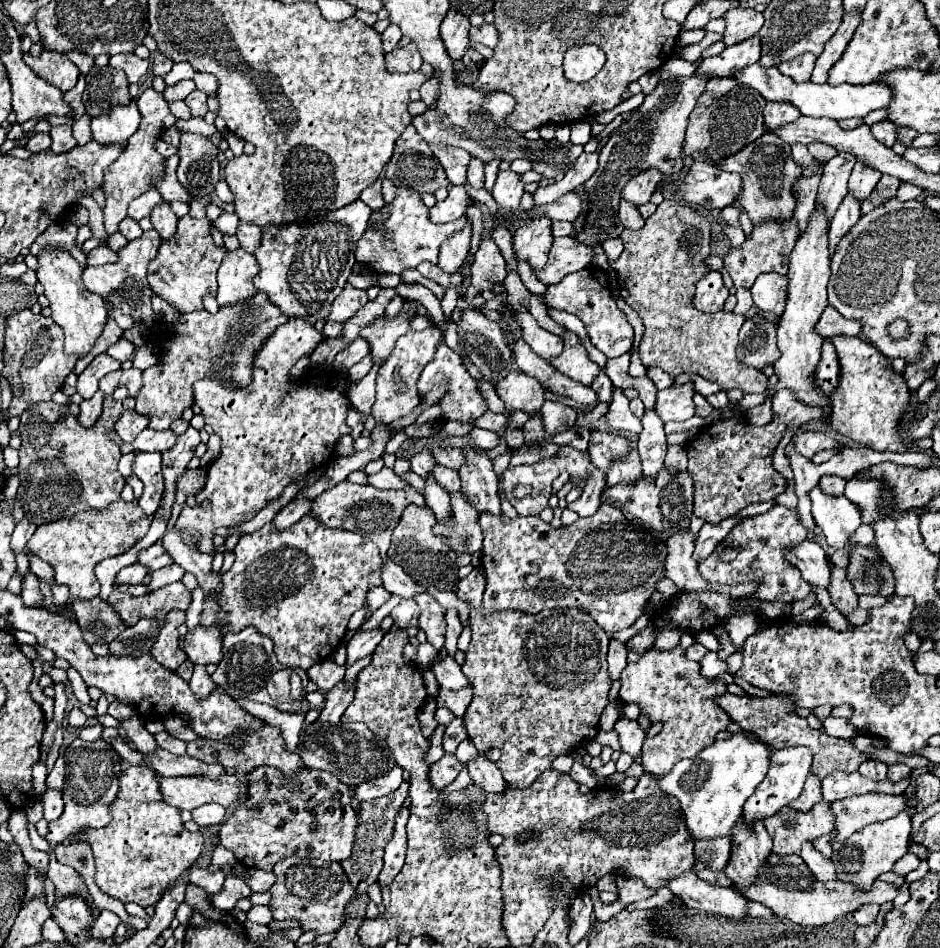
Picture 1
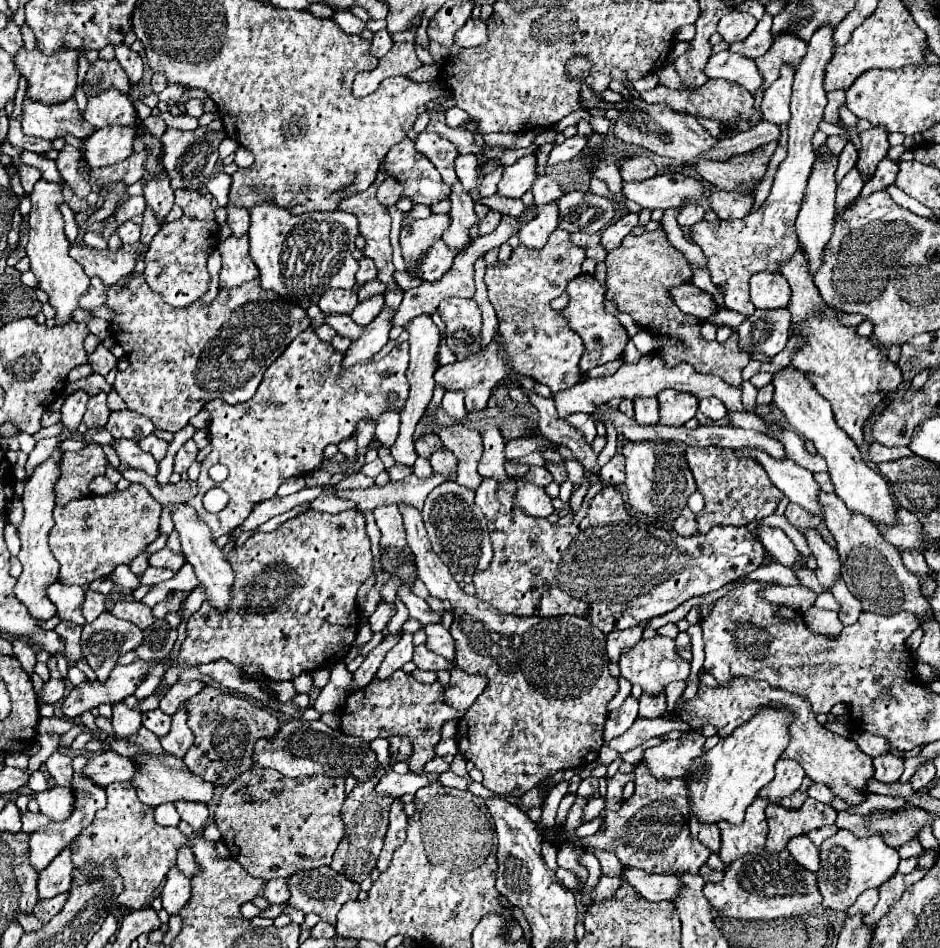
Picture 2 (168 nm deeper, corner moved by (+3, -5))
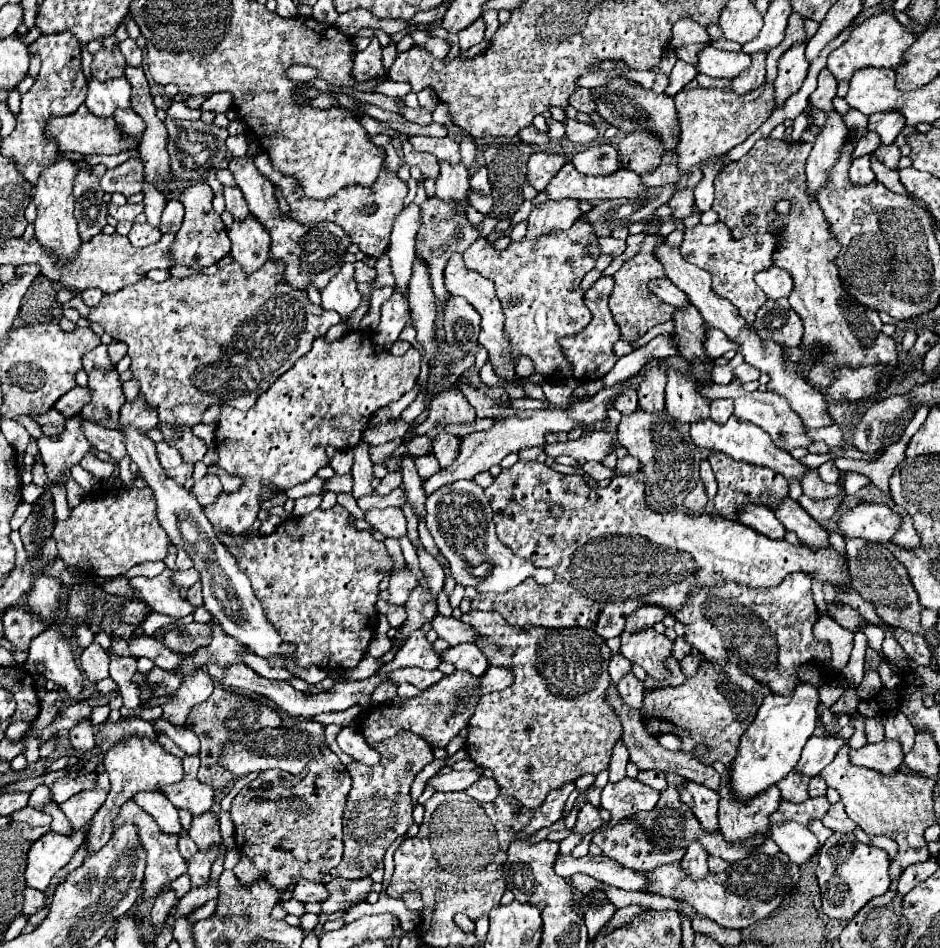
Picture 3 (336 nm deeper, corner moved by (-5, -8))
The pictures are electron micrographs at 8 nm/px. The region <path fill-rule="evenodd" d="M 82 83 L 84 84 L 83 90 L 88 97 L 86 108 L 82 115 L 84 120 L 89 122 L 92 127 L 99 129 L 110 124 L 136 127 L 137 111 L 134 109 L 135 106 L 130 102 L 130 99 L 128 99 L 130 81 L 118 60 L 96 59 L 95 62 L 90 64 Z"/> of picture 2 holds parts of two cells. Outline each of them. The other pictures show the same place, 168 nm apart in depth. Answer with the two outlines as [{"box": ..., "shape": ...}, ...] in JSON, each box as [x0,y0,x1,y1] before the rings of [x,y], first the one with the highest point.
[{"box":[82,59,130,97],"shape":[[[96,59],[90,64],[86,77],[82,82],[87,97],[92,97],[96,93],[107,91],[108,88],[116,88],[120,92],[127,94],[130,91],[130,81],[128,75],[122,69],[118,60],[106,61]]]},{"box":[82,87,138,129],"shape":[[[111,87],[107,91],[88,97],[82,115],[84,120],[96,129],[110,124],[136,127],[138,116],[134,108],[127,94]]]}]

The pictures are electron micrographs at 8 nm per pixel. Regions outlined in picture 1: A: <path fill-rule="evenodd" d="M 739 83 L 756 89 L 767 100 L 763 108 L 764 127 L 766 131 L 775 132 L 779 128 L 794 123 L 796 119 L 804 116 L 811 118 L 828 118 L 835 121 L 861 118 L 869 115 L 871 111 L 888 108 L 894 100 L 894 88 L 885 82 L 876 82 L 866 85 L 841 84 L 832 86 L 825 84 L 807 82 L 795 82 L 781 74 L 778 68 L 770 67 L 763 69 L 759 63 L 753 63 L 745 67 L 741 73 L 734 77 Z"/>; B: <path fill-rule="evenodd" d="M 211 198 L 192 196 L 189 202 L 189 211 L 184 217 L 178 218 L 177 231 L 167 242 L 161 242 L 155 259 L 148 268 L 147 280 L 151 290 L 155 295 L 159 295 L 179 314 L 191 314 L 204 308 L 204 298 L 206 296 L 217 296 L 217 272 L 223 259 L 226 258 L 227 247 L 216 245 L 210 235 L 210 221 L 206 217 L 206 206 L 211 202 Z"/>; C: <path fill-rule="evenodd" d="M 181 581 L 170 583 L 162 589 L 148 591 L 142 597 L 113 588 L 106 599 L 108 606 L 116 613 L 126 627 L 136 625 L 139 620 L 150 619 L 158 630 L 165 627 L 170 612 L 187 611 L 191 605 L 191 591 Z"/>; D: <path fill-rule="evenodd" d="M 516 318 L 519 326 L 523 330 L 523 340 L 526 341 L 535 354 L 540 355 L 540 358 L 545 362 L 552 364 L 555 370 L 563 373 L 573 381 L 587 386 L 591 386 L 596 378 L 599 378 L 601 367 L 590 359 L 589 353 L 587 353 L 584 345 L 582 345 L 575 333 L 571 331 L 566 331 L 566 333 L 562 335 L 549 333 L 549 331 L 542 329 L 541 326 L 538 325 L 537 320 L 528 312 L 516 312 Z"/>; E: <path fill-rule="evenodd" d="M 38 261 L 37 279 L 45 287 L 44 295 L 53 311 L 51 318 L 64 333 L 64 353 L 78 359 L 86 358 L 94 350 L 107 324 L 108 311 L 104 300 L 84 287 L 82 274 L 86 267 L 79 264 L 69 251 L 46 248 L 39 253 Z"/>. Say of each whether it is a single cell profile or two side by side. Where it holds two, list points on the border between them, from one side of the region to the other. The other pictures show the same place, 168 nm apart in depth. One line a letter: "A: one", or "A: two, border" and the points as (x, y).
A: two, border (768, 102), (786, 102), (792, 105), (800, 114)
B: one
C: one
D: two, border (560, 335), (563, 344), (562, 350), (552, 363)
E: one

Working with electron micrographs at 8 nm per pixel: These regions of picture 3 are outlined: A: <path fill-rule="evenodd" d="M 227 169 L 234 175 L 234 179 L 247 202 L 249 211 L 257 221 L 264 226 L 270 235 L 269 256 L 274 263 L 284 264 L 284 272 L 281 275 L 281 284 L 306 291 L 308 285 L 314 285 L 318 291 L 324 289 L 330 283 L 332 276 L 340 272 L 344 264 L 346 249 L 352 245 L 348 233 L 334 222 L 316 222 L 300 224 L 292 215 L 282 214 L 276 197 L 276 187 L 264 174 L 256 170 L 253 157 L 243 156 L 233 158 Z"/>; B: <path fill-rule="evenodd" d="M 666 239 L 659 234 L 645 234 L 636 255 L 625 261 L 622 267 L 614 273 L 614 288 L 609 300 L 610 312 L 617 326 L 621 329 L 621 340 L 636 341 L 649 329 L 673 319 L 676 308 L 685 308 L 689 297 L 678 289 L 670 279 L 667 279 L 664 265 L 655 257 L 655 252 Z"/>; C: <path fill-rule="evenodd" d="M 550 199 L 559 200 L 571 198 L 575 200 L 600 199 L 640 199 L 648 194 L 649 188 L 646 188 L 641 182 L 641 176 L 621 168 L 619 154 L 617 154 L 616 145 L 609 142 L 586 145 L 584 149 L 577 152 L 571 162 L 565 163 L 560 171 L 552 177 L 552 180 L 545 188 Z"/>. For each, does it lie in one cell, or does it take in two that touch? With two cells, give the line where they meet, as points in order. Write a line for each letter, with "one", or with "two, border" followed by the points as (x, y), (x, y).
A: one
B: two, border (666, 278), (653, 279), (647, 286), (658, 298), (675, 308)
C: two, border (572, 161), (573, 166), (577, 170), (593, 176), (612, 174), (620, 167)

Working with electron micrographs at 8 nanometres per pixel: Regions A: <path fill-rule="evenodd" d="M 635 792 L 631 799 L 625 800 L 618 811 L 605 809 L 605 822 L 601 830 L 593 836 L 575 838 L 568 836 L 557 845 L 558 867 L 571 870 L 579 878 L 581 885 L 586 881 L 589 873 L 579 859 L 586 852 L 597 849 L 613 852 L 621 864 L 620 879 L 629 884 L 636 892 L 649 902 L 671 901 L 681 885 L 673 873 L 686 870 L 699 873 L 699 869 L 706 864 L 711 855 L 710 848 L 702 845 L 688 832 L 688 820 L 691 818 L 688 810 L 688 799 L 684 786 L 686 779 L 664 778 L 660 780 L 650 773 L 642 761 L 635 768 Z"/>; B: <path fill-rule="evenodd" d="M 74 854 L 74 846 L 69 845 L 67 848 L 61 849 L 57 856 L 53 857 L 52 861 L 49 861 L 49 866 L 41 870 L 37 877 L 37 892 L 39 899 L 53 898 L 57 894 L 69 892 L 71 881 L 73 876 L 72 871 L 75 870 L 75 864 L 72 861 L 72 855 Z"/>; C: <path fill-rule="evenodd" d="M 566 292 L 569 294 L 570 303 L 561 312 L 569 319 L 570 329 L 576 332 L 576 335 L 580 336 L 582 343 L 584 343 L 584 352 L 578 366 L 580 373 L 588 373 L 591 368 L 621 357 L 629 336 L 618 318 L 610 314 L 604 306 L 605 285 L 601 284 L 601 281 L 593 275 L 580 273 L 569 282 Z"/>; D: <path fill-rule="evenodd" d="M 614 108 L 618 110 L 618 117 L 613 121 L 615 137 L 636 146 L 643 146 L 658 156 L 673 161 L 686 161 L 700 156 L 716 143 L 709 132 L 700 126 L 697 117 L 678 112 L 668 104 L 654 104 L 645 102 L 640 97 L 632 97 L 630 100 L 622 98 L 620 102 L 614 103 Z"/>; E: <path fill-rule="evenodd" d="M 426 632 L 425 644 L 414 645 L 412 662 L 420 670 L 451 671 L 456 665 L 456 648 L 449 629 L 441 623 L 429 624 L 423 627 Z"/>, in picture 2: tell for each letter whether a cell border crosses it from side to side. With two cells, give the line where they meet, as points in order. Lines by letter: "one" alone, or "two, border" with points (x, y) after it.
A: two, border (624, 866), (637, 867), (649, 872), (672, 874)
B: one
C: one
D: one
E: two, border (425, 644), (429, 649), (454, 665)

